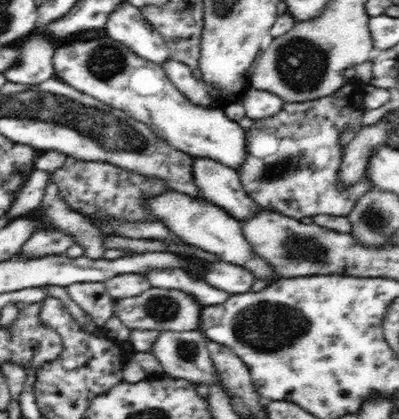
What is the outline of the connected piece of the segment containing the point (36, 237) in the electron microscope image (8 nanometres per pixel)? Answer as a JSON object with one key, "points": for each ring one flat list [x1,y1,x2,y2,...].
{"points":[[56,228,54,230,37,230,19,249,21,257,41,258,53,254,65,254,65,251,75,245,73,235,63,233]]}

